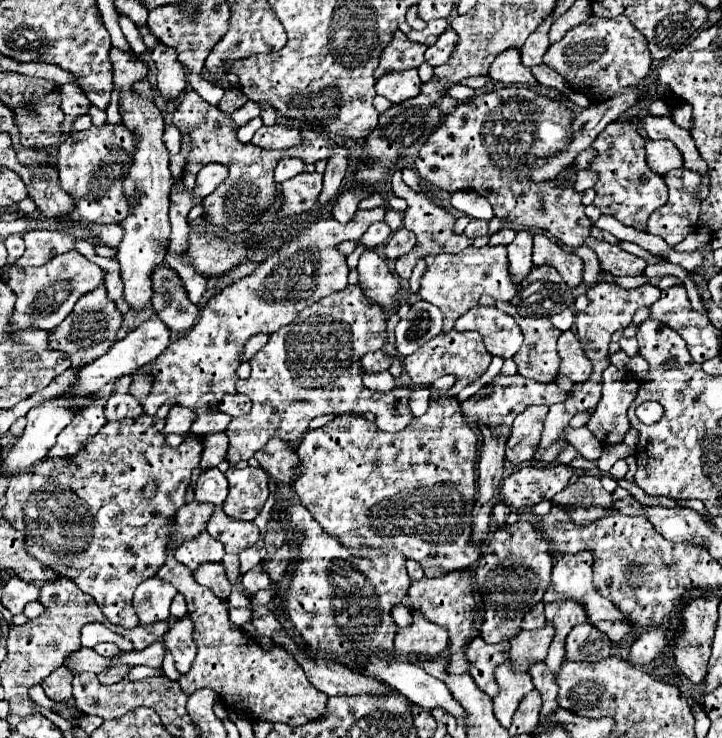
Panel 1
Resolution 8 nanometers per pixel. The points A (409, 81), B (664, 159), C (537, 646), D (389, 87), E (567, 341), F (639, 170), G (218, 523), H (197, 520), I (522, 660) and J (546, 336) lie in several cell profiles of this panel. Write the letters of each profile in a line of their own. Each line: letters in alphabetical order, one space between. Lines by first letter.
A D
B
C I
E
F
G
H
J

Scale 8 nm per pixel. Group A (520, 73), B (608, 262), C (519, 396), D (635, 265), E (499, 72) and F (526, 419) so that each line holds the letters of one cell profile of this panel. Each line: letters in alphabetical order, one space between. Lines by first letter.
A E
B D
C
F

